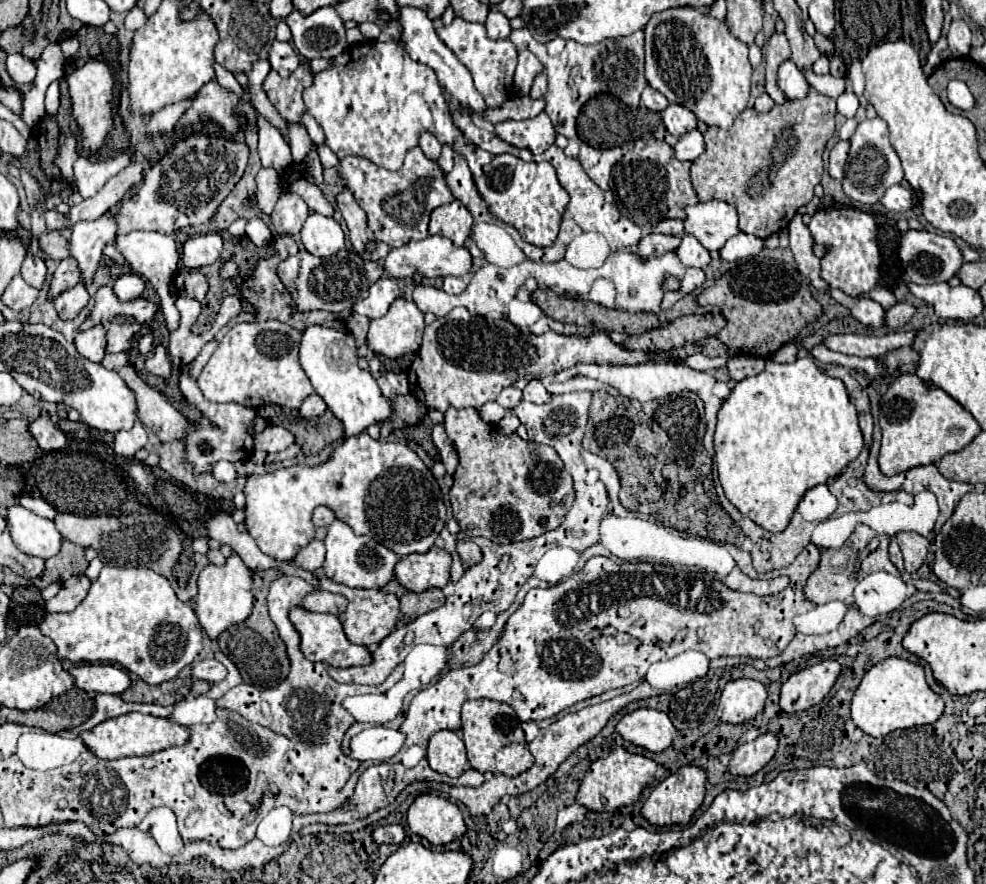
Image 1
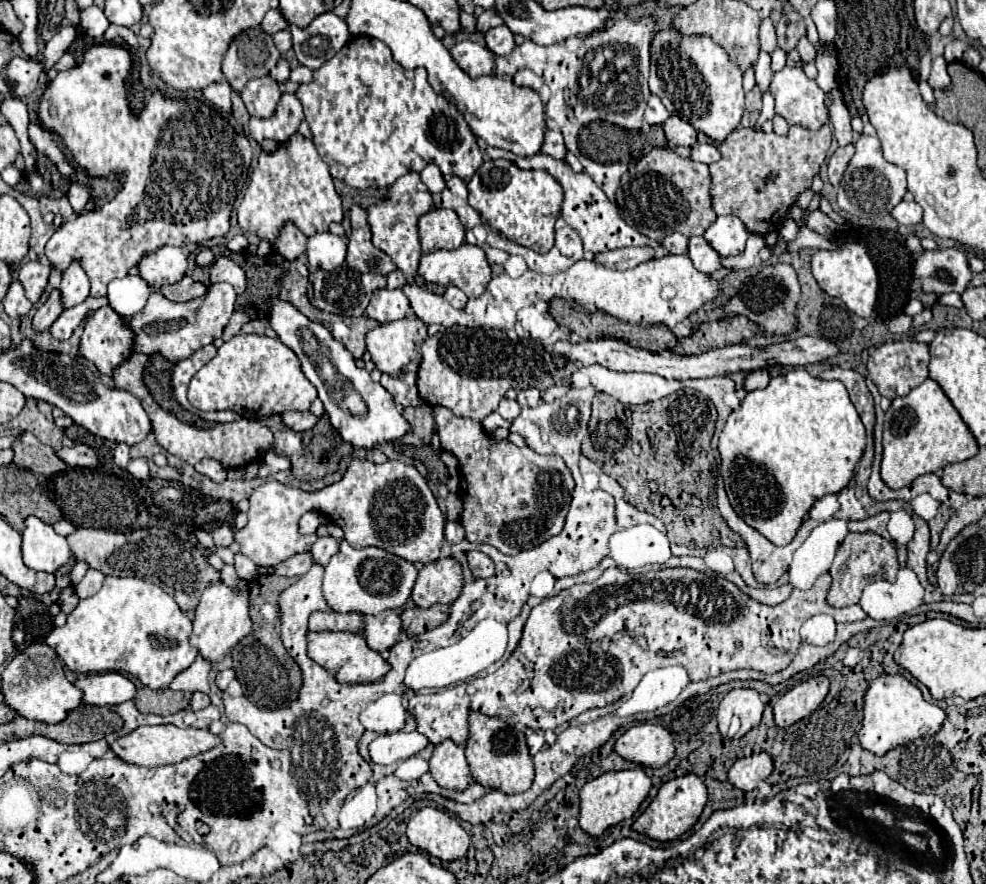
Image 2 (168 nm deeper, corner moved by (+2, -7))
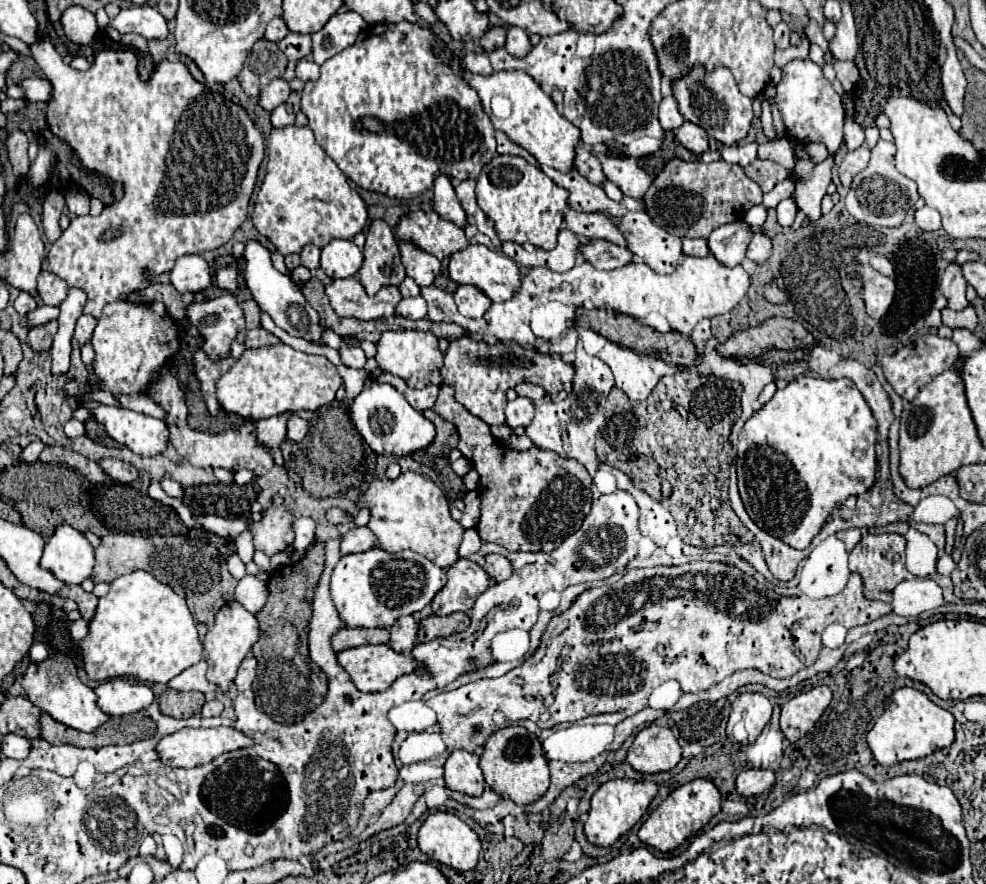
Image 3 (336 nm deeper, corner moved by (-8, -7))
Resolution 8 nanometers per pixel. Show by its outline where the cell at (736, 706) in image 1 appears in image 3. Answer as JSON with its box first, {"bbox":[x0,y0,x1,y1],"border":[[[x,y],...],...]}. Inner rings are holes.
{"bbox":[727,693,771,743],"border":[[[741,693],[731,703],[727,737],[735,743],[753,743],[771,719],[771,701],[761,693]]]}

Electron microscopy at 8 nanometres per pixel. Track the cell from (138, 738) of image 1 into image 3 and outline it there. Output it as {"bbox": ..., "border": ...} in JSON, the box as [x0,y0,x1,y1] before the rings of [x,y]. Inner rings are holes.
{"bbox":[157,727,253,767],"border":[[[215,727],[215,729],[181,729],[173,735],[167,735],[159,741],[157,745],[157,753],[161,757],[161,761],[169,767],[197,767],[197,765],[205,765],[211,763],[211,759],[219,757],[221,753],[229,753],[241,747],[251,747],[253,739],[247,737],[245,733],[237,731],[235,727]]]}

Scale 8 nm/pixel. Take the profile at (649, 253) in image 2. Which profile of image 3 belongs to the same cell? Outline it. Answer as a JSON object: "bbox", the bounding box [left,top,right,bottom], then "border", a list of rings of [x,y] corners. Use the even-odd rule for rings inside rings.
{"bbox":[579,239,631,269],"border":[[[589,239],[579,247],[579,253],[595,269],[617,269],[631,261],[631,251],[627,247],[619,247],[605,239]]]}

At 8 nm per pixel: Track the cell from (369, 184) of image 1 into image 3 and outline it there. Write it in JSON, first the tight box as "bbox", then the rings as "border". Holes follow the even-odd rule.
{"bbox":[399,243,441,287],"border":[[[399,243],[399,249],[401,249],[401,259],[407,269],[407,275],[411,279],[415,279],[415,283],[419,287],[433,285],[439,269],[441,269],[441,261],[435,255],[429,255],[425,251],[417,249],[413,243]]]}

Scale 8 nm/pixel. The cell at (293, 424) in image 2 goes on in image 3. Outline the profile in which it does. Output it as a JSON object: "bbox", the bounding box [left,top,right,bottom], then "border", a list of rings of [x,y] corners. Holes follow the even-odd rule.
{"bbox":[287,415,309,443],"border":[[[291,415],[287,421],[287,439],[299,443],[307,435],[307,429],[309,429],[309,421],[301,419],[299,415]]]}

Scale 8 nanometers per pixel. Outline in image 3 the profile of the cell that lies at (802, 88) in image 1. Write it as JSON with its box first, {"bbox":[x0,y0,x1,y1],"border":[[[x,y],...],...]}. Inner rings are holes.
{"bbox":[777,59,845,153],"border":[[[795,59],[783,67],[783,77],[777,83],[777,107],[787,129],[787,137],[797,139],[797,143],[801,145],[807,145],[811,141],[825,143],[829,153],[835,153],[839,149],[843,141],[845,109],[831,81],[811,59]]]}

